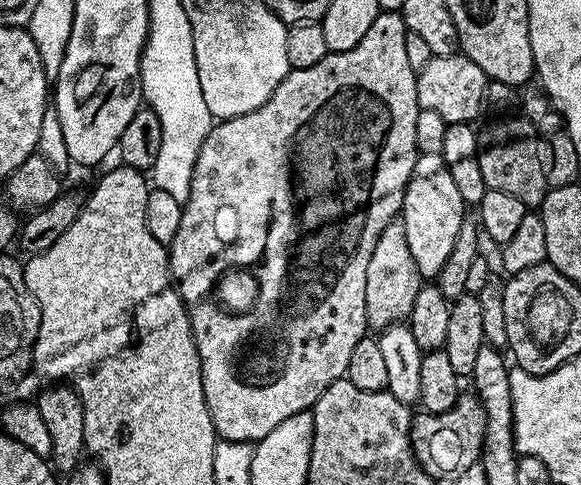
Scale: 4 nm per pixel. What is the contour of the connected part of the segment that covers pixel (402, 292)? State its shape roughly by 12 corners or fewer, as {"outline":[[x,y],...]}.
{"outline":[[403,222],[382,229],[366,269],[366,317],[404,323],[422,276]]}

